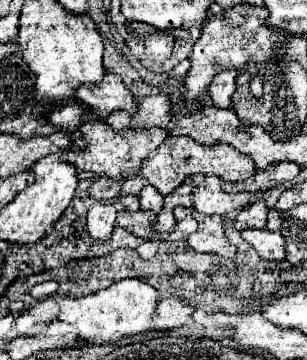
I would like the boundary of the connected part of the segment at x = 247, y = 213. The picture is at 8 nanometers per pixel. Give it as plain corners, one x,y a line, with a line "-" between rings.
262,200
252,202
250,206
246,206
234,220
234,228
236,230
244,230
244,228
264,228
266,226
266,214
268,208

